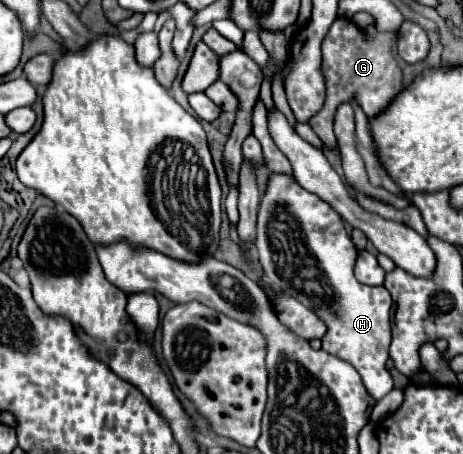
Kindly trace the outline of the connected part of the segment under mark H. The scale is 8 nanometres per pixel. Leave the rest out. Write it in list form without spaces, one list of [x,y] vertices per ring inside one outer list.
[[[273,174],[269,178],[267,192],[261,198],[255,246],[269,282],[299,300],[309,310],[313,310],[327,324],[327,334],[323,336],[323,350],[349,362],[361,374],[361,380],[373,398],[383,398],[385,394],[389,394],[393,390],[393,378],[387,372],[385,362],[389,358],[391,344],[391,296],[385,286],[365,286],[355,280],[353,266],[357,250],[349,234],[345,232],[341,216],[327,202],[303,190],[293,176],[289,178],[283,174]]]

